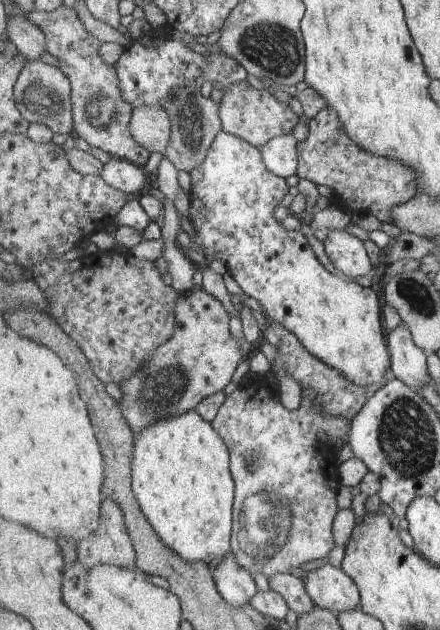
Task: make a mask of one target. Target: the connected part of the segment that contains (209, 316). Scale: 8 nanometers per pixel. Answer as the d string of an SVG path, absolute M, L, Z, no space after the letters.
M196 288L193 293L178 300L178 325L172 339L152 354L148 366L132 382L124 382L121 405L124 418L136 435L163 418L186 414L206 398L222 392L243 360L242 346L232 336L229 308L202 288Z

